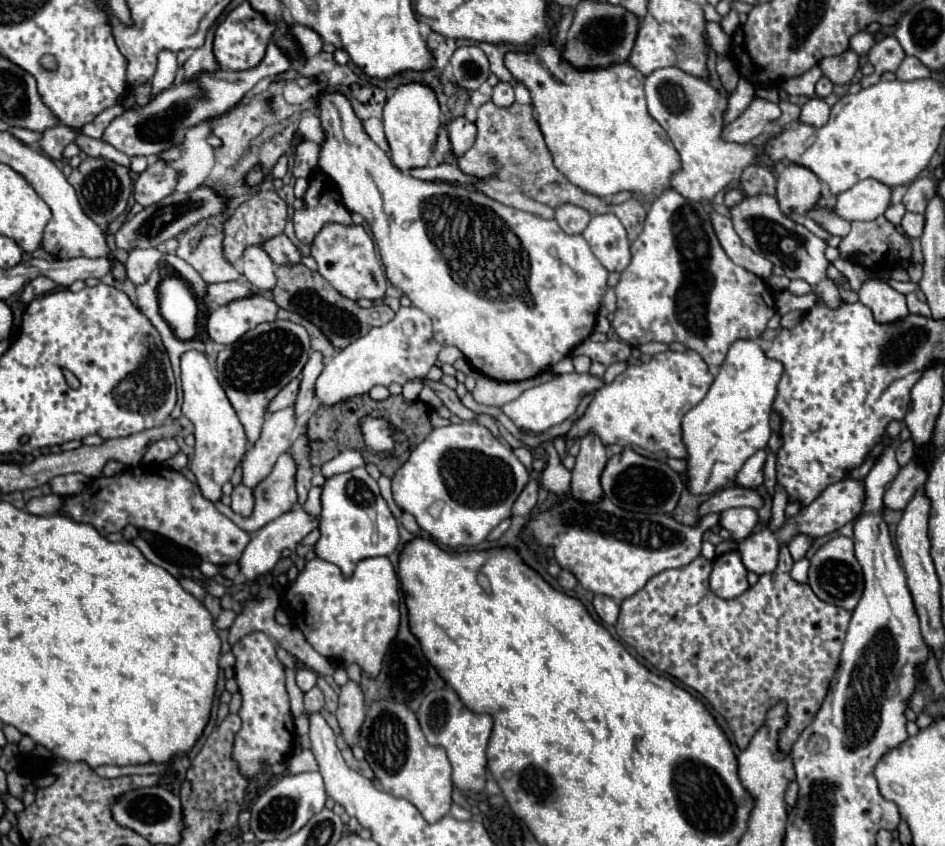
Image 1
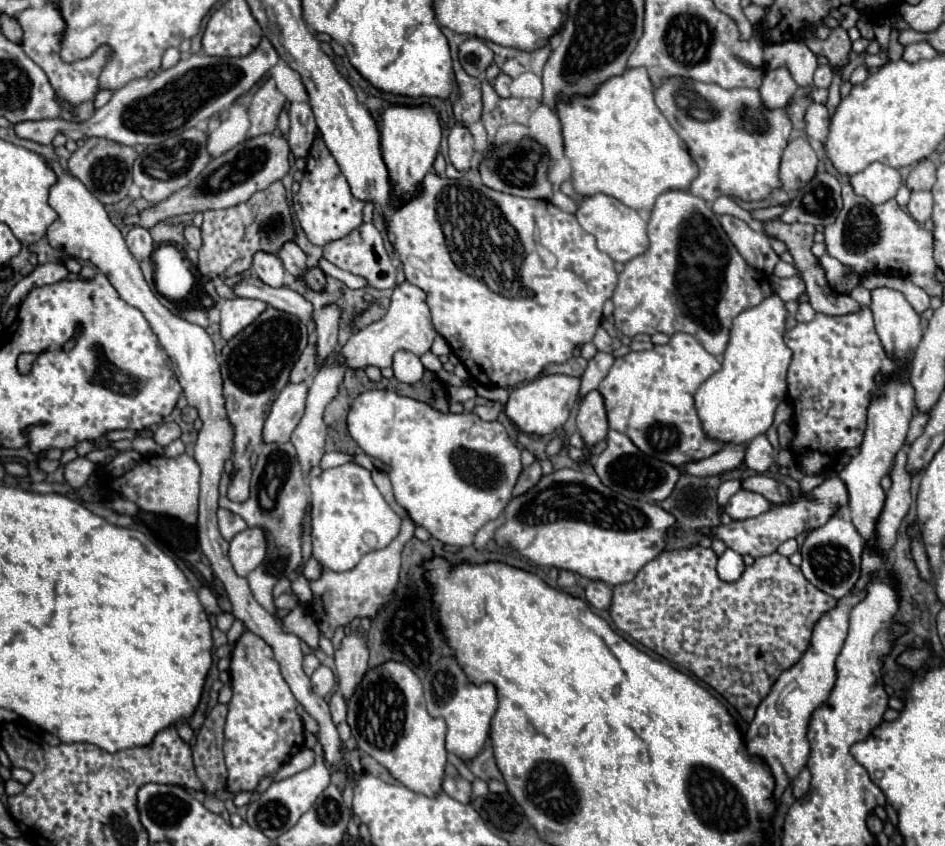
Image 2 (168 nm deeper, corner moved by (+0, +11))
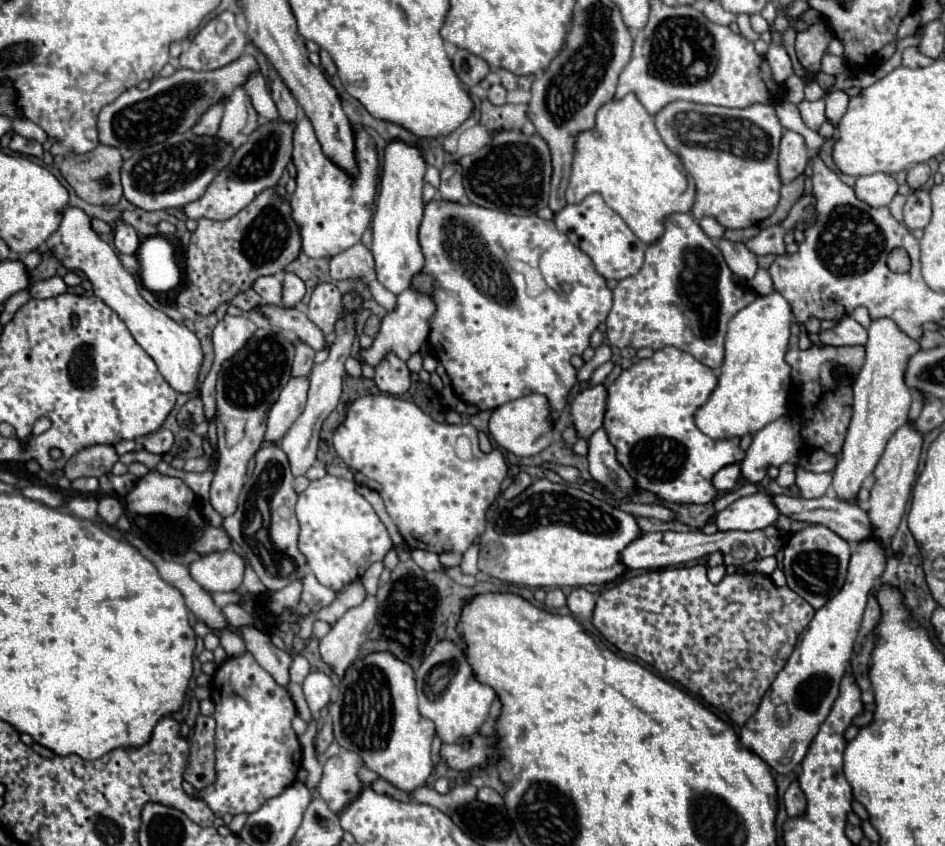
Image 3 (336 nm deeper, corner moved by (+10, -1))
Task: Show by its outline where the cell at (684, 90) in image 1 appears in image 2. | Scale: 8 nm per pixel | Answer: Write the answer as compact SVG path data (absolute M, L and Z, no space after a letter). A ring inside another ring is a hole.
M667 78L661 88L655 90L655 102L663 116L669 120L673 130L685 140L691 158L699 166L699 176L691 184L691 194L713 202L719 196L731 196L739 198L743 202L759 202L771 196L775 188L781 188L779 180L779 160L783 154L783 148L789 142L789 134L793 130L791 120L787 116L785 108L775 108L769 110L761 96L759 90L753 88L719 88L717 84L703 84L687 78Z

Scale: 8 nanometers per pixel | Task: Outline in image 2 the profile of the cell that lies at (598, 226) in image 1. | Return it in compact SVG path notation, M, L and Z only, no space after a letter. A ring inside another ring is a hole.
M593 194L593 196L579 198L575 218L583 230L587 230L589 234L593 234L597 238L599 248L615 260L629 260L631 258L631 246L629 244L643 244L643 252L649 248L645 220L637 214L637 210L625 206L623 202L619 202L613 196Z

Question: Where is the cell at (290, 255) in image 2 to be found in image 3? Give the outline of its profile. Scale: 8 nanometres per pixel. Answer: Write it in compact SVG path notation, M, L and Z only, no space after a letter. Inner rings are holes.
M285 272L285 276L283 276L283 304L297 306L299 300L303 298L303 294L305 294L303 280L293 272Z

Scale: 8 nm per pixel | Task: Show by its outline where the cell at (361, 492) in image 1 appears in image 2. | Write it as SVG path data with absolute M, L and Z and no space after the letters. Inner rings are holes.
M347 462L337 468L323 470L321 476L311 478L309 488L313 558L325 568L333 572L347 572L355 568L363 554L385 548L399 534L401 518L383 500L365 468Z

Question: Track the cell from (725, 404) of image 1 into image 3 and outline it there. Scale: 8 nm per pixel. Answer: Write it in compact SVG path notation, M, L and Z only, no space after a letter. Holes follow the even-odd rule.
M773 292L769 296L759 296L755 302L751 302L747 308L739 310L727 328L725 336L725 362L719 370L719 382L715 390L711 392L709 400L697 408L693 420L695 426L707 434L713 440L727 440L727 438L743 438L745 434L755 434L765 424L781 418L787 412L787 402L789 402L789 364L785 362L785 352L787 352L787 342L789 342L789 324L791 324L791 306L789 302L779 294Z

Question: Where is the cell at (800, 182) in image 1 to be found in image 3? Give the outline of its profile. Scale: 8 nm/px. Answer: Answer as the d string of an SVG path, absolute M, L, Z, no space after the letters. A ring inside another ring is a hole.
M785 132L781 138L781 150L779 150L779 176L783 184L793 182L797 176L805 172L807 166L807 146L801 134L797 132Z

